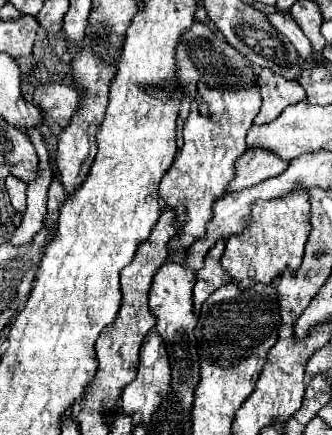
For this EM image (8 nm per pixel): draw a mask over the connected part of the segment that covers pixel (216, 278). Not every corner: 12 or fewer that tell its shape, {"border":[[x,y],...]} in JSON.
{"border":[[217,241],[205,255],[193,287],[193,305],[199,313],[205,299],[233,279],[219,259],[225,241]]}

